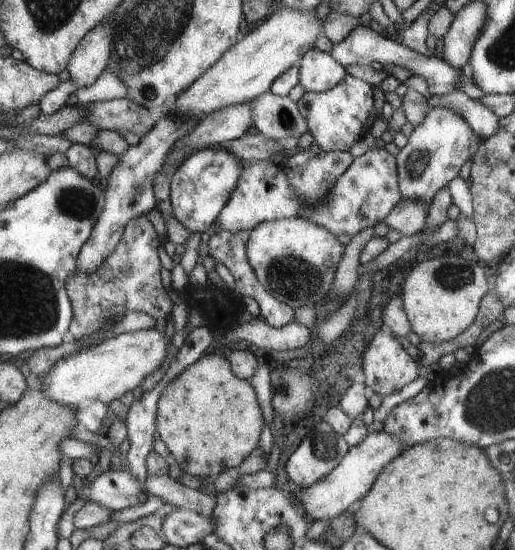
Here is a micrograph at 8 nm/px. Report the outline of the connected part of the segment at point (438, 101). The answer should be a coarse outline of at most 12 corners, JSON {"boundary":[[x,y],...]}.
{"boundary":[[461,91],[426,101],[462,115],[478,138],[497,130],[498,116]]}

